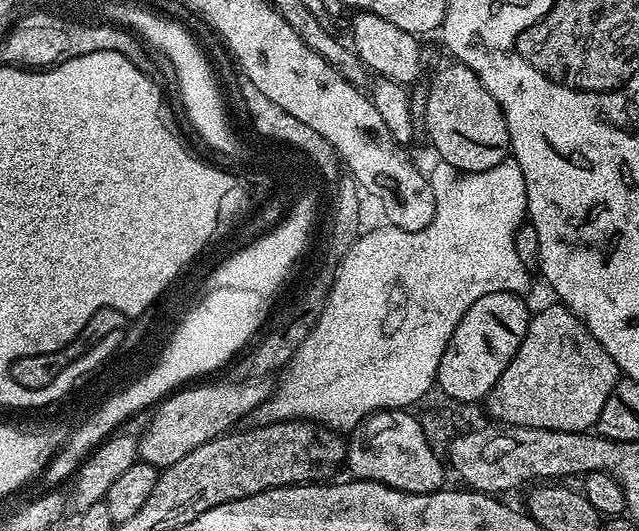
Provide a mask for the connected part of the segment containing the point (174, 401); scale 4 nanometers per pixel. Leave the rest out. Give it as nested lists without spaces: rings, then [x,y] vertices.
[[[254,381],[258,383],[206,383],[203,387],[194,387],[198,385],[190,385],[187,386],[185,389],[179,389],[173,394],[169,396],[165,401],[157,404],[156,410],[153,412],[155,413],[154,416],[150,419],[150,424],[146,427],[146,432],[143,435],[140,435],[138,439],[138,459],[144,463],[150,463],[153,467],[157,467],[159,469],[165,469],[171,467],[172,465],[176,465],[176,461],[180,461],[180,457],[188,457],[188,453],[192,453],[192,449],[196,449],[200,445],[204,445],[208,441],[212,441],[218,435],[227,434],[235,426],[234,423],[237,419],[242,419],[245,417],[253,416],[254,411],[262,404],[262,400],[267,398],[268,391],[266,391],[266,387],[264,384],[265,382],[262,381]]]

